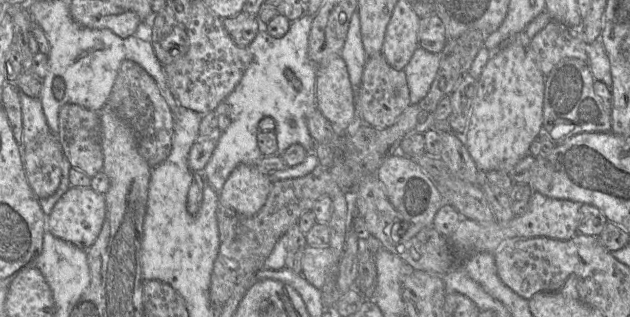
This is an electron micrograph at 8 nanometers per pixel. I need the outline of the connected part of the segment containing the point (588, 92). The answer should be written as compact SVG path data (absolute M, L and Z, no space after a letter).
M576 58L561 60L546 76L542 127L558 145L580 133L611 131L612 110L604 108L594 91L594 81L588 63Z

